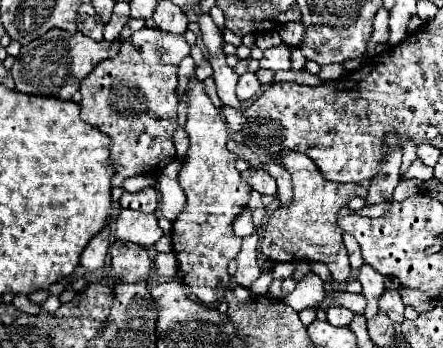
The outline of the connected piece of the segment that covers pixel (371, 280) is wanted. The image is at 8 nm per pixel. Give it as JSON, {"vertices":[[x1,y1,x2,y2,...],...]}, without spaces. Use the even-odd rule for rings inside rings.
{"vertices":[[364,264,358,272,358,280,362,284,362,294,366,296,366,318,372,318,378,312,378,298,384,292,384,276,380,276,372,266]]}

